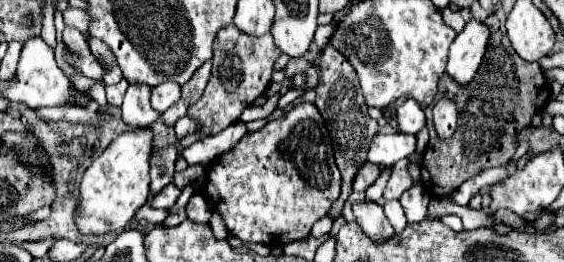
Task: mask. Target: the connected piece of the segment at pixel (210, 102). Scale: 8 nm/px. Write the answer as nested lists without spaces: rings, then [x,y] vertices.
[[[230,23],[230,27],[222,27],[218,31],[218,39],[214,39],[214,55],[212,55],[212,75],[208,79],[208,85],[202,93],[202,97],[188,109],[188,117],[198,119],[202,123],[202,129],[194,135],[184,137],[180,143],[184,147],[190,147],[194,141],[210,137],[226,129],[228,125],[236,123],[240,113],[252,105],[256,97],[264,93],[264,89],[270,83],[274,61],[280,57],[278,47],[272,43],[272,35],[252,37],[238,27]]]

